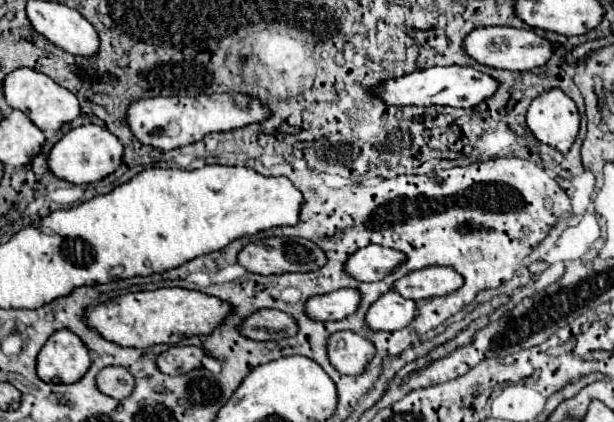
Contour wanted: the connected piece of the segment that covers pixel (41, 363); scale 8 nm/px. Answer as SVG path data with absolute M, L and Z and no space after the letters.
M65 328L53 332L37 356L37 376L43 382L73 384L89 366L91 358L87 346Z

